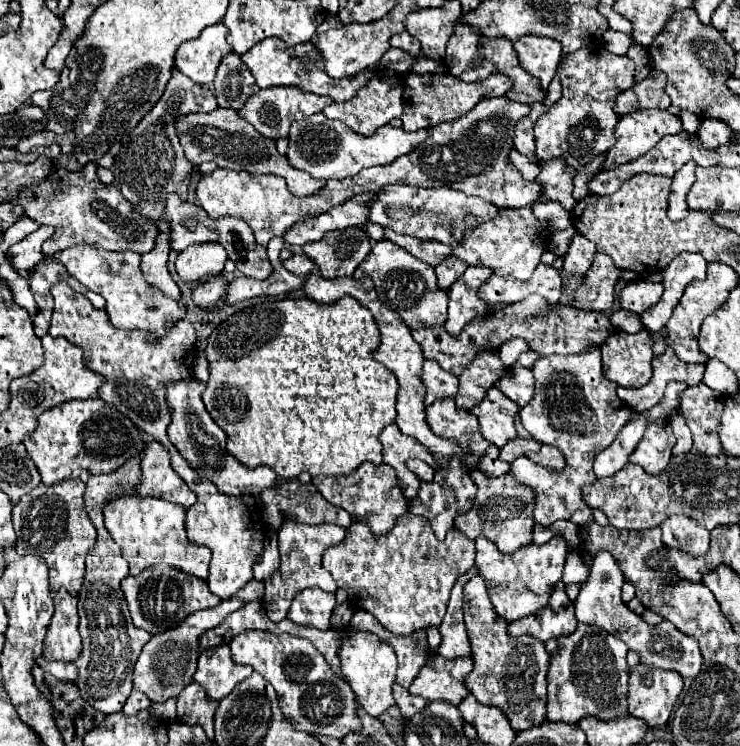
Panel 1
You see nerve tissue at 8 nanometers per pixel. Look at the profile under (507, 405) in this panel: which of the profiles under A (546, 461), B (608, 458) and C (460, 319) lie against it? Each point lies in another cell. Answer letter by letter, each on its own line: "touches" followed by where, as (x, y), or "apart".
A: apart
B: apart
C: apart

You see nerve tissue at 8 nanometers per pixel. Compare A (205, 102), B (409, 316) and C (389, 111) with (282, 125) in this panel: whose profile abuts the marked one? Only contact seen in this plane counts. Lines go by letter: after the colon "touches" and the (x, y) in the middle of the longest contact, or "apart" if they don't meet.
A: apart
B: apart
C: touches (326, 106)

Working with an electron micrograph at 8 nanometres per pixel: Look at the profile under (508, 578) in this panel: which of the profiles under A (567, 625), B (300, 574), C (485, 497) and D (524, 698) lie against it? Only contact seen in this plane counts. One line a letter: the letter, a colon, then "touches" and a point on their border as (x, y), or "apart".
A: touches (540, 609)
B: apart
C: touches (496, 545)
D: touches (490, 601)

